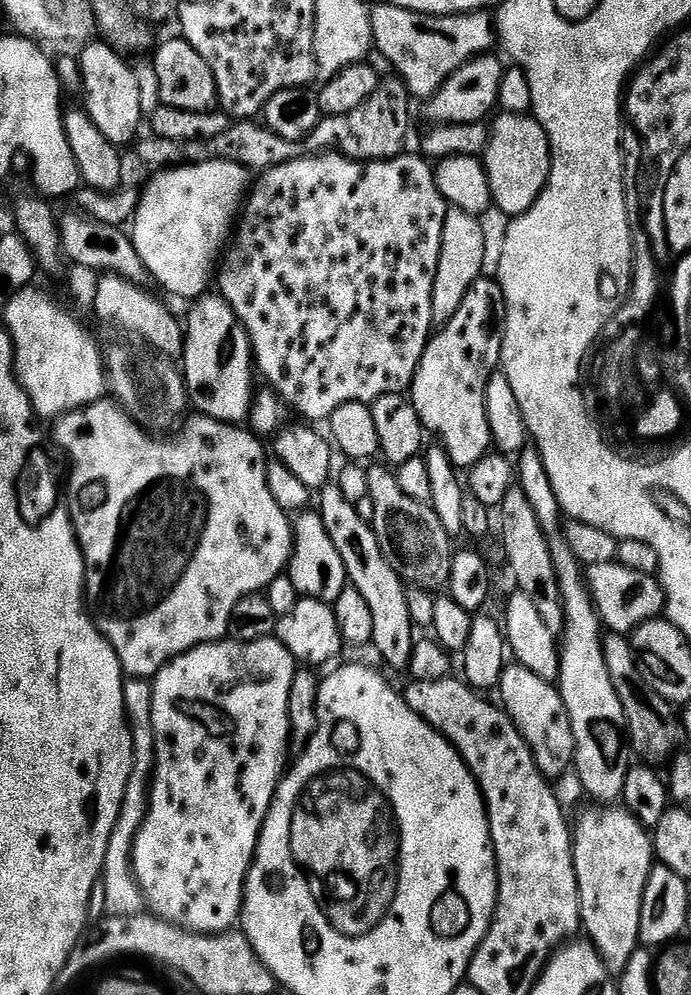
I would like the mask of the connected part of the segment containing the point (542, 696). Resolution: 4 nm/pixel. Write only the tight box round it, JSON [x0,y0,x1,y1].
[498,662,576,778]

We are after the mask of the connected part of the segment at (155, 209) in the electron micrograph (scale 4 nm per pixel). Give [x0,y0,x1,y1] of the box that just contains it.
[136,160,250,302]

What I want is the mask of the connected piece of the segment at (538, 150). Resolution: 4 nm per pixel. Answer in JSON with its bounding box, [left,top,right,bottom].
[482,111,552,218]

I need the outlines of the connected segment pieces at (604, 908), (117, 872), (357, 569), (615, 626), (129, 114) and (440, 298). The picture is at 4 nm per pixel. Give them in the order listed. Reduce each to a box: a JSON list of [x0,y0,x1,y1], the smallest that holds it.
[[572,806,654,978],[102,676,156,916],[318,482,414,669],[586,562,665,634],[80,43,146,146],[432,207,488,326]]

